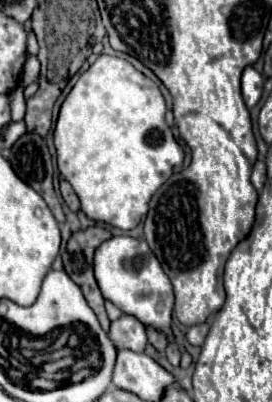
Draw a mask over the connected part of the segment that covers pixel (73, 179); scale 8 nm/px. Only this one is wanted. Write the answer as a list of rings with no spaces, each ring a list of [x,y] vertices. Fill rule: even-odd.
[[[99,55],[73,85],[59,111],[55,149],[59,171],[75,189],[81,201],[81,211],[89,219],[107,223],[121,231],[131,231],[147,217],[153,193],[171,177],[173,167],[183,163],[183,149],[177,145],[165,123],[165,111],[161,89],[129,61],[119,57]]]

